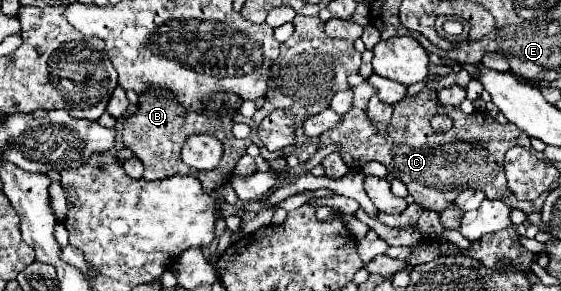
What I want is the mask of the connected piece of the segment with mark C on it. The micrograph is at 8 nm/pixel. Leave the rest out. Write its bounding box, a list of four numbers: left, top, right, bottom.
[319,87,535,213]

